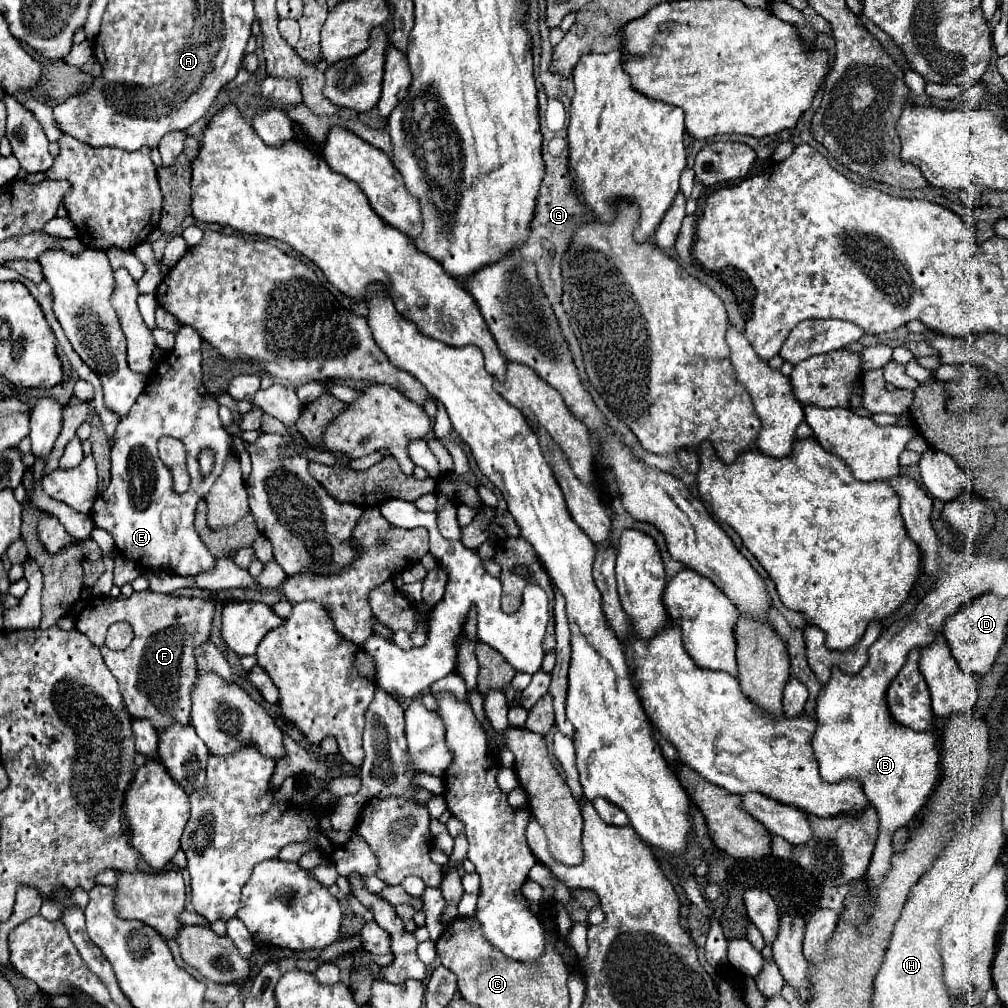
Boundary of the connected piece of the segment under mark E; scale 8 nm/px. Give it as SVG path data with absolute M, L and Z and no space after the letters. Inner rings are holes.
M182 326L176 332L174 350L164 354L156 370L148 374L144 392L116 426L112 436L112 480L106 492L96 498L90 512L94 526L112 534L120 554L136 560L140 568L192 578L210 572L216 564L216 558L194 528L194 512L196 504L222 474L226 456L232 452L232 436L218 418L218 404L202 384L200 344L198 332L192 326ZM162 436L178 438L186 446L190 488L184 494L172 490L172 476L158 458L156 442ZM202 448L212 448L216 452L216 466L208 478L200 476L198 452Z

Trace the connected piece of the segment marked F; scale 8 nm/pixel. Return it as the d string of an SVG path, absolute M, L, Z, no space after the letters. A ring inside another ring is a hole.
M152 590L134 592L130 598L94 596L76 620L76 628L88 636L102 652L106 666L118 678L126 710L134 720L150 720L160 732L172 724L190 726L192 686L198 678L194 650L210 638L212 616L216 610L214 598L182 598L172 594L156 594ZM114 622L128 622L134 630L134 640L124 652L106 648L106 630Z

